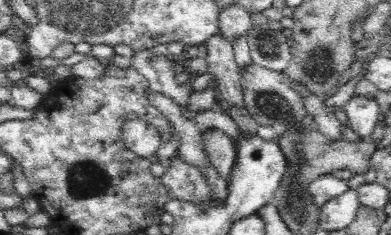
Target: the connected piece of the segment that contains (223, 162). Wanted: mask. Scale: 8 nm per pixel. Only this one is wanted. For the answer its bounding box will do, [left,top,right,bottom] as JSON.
[203,127,236,184]

